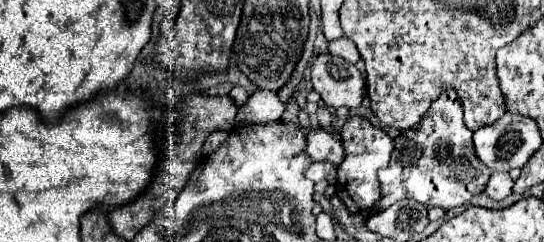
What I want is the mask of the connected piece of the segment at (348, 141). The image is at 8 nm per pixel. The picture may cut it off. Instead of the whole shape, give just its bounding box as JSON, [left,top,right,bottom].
[336,117,394,213]

